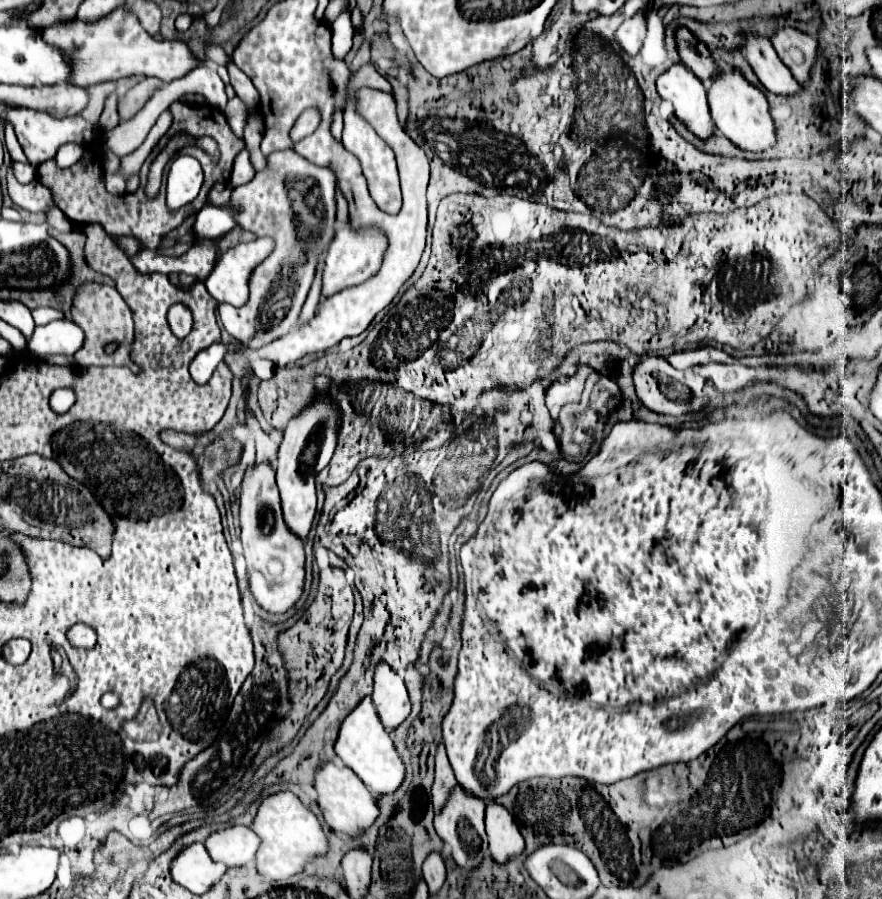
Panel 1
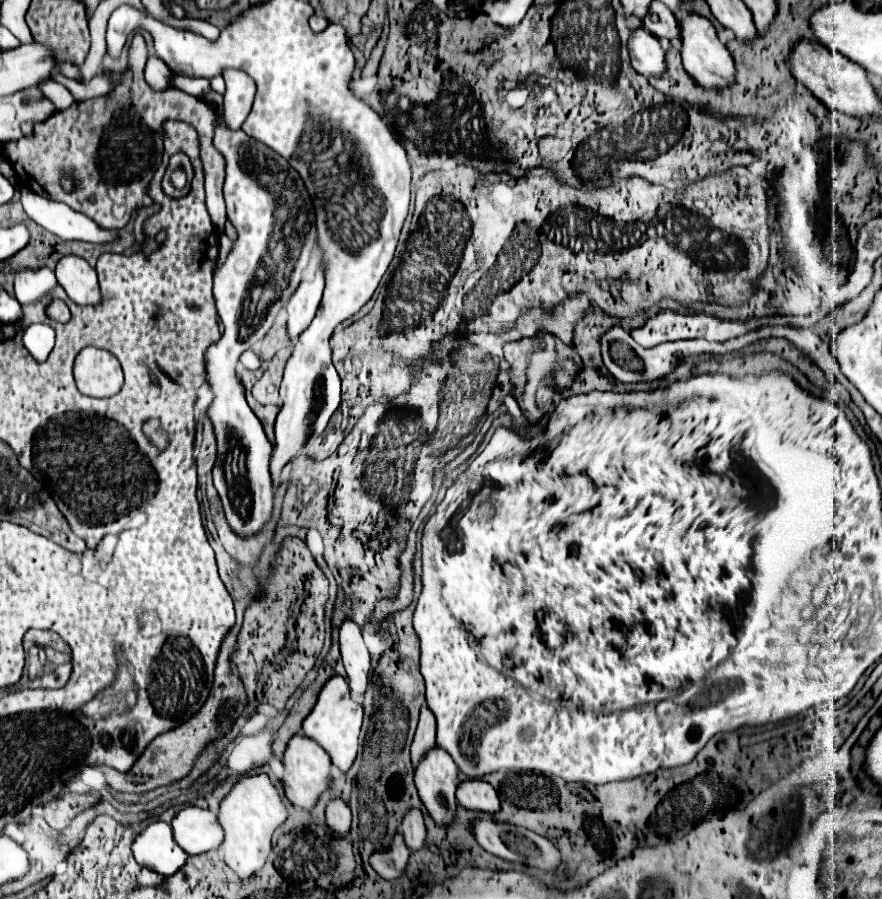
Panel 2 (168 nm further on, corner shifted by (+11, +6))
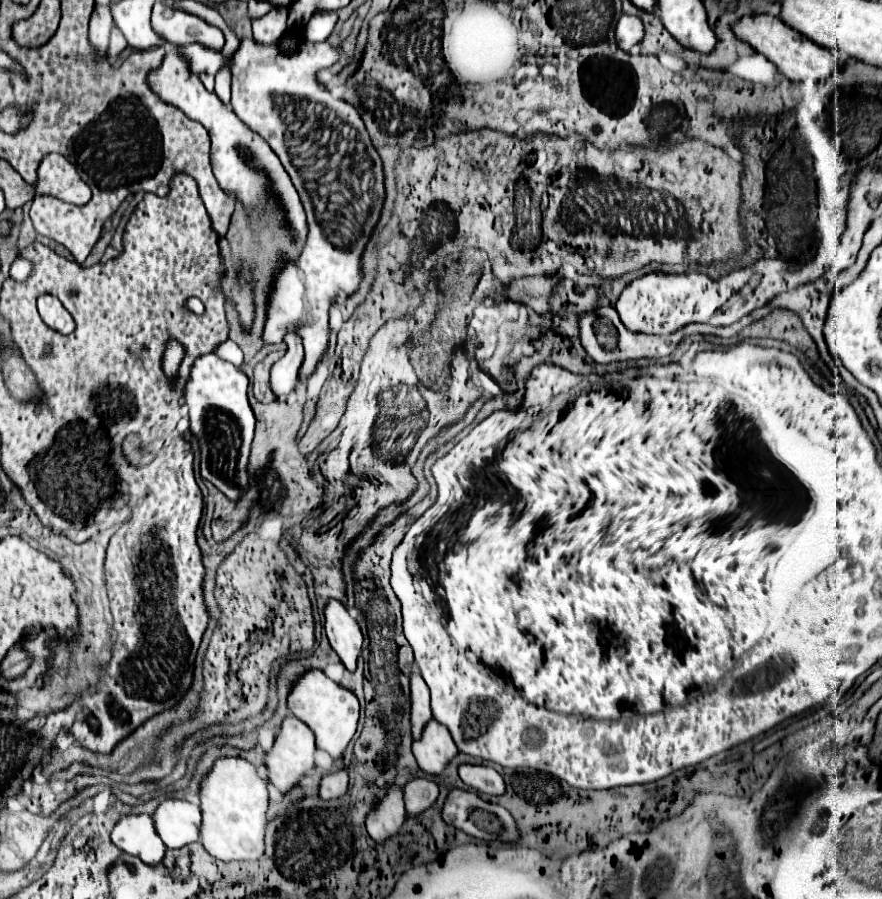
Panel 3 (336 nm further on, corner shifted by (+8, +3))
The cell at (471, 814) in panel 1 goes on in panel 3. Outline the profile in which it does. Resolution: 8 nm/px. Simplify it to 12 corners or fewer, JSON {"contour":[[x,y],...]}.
{"contour":[[440,723],[412,745],[418,767],[440,775],[458,749]]}

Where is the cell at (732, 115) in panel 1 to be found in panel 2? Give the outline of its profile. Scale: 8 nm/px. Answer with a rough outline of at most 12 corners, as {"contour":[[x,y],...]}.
{"contour":[[685,12],[679,20],[685,70],[705,88],[735,80],[715,26]]}

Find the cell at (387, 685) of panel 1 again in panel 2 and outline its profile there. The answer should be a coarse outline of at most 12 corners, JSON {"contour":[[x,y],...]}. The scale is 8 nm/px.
{"contour":[[353,620],[339,626],[339,650],[351,696],[361,702],[371,656]]}

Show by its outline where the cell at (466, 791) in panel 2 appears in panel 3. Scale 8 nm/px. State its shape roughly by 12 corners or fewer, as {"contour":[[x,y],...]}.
{"contour":[[462,765],[464,785],[480,795],[504,795],[492,767]]}

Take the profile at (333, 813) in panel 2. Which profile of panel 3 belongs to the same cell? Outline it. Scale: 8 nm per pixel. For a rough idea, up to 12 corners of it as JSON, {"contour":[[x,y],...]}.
{"contour":[[348,773],[326,775],[320,799],[340,799],[348,791]]}

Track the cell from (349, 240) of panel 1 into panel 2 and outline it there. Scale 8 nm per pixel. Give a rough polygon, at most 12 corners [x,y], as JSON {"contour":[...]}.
{"contour":[[323,270],[305,280],[287,304],[287,336],[313,320],[323,294]]}

